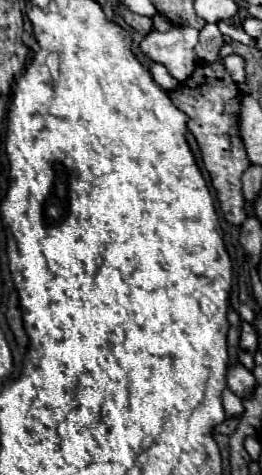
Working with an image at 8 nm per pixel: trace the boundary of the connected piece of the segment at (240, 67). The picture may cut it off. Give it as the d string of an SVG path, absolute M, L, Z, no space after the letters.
M225 58L225 68L237 84L245 82L245 60L243 58Z

